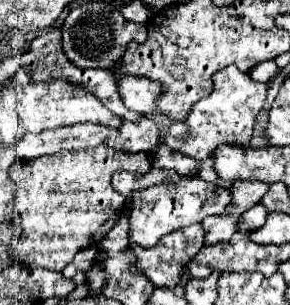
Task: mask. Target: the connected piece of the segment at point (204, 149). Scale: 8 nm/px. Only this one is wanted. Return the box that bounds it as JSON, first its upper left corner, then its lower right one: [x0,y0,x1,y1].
[164,65,266,162]

